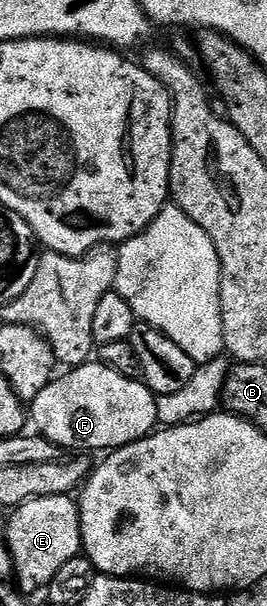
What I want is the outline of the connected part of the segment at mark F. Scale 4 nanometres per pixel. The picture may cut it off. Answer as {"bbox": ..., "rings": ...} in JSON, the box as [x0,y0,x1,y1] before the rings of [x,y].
{"bbox":[28,360,159,452],"rings":[[[91,360],[85,366],[67,369],[65,373],[63,378],[58,376],[51,380],[44,388],[44,392],[40,392],[40,396],[36,396],[36,400],[28,406],[28,414],[33,425],[34,422],[38,425],[37,433],[48,441],[67,451],[74,450],[70,452],[90,452],[86,450],[113,452],[121,446],[138,442],[159,425],[158,400],[145,382],[124,376],[97,360]]]}

